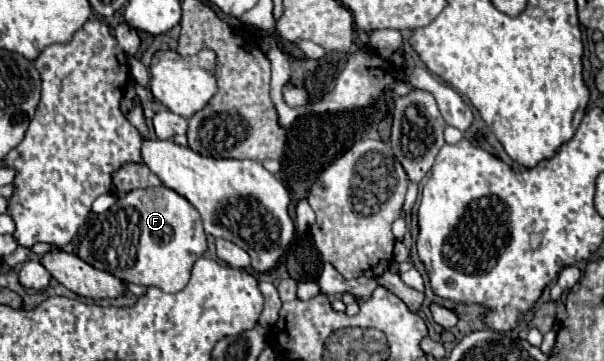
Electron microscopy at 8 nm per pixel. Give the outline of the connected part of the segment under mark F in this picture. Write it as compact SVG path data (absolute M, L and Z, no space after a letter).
M160 185L118 197L106 213L96 217L94 227L78 247L78 257L118 279L176 293L186 287L192 265L204 251L206 233L198 211L182 195Z

